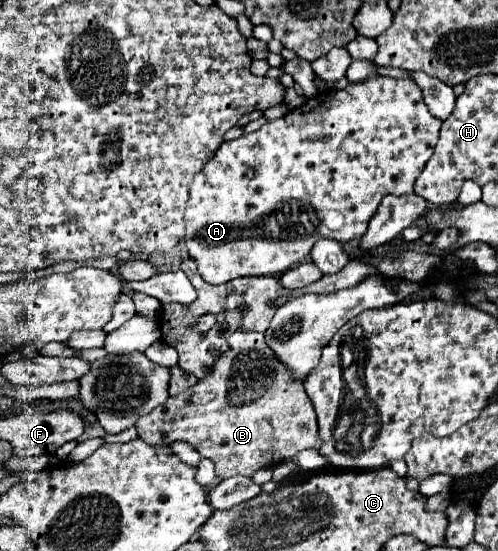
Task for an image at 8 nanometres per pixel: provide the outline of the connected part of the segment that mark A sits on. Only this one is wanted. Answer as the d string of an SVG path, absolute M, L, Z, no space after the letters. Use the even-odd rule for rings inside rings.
M371 75L361 83L349 83L345 89L335 91L335 89L327 89L317 93L315 97L307 99L301 107L291 109L289 113L285 113L283 117L265 123L261 129L249 133L249 135L241 135L235 141L227 141L223 143L217 153L211 157L211 161L207 161L207 165L195 175L195 181L191 183L191 191L189 191L189 201L187 201L187 209L185 209L185 243L189 249L191 259L197 261L197 269L201 273L201 277L211 283L211 285L221 285L227 283L235 277L247 277L247 275L281 275L287 269L291 269L293 265L301 263L313 249L313 245L321 239L321 237L331 237L337 239L341 243L347 243L351 239L359 239L363 237L363 233L367 231L367 225L371 221L371 217L375 215L381 199L385 195L405 195L405 193L413 193L413 183L415 179L421 175L423 167L427 165L429 157L433 155L433 147L437 143L437 133L439 133L441 121L437 117L433 117L423 101L423 93L421 89L411 81L411 79L391 79L391 77L377 77ZM271 217L271 239L267 239L263 235L263 221Z

